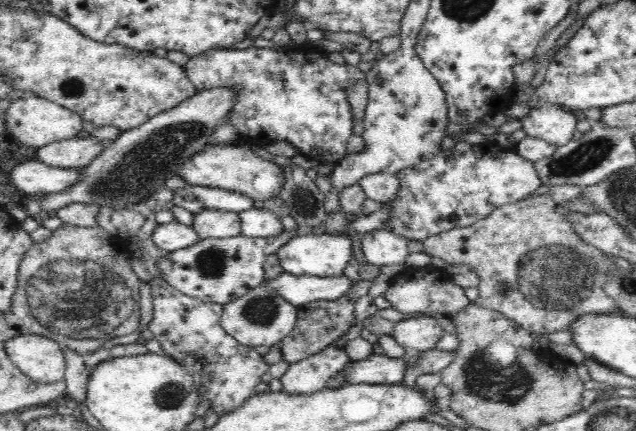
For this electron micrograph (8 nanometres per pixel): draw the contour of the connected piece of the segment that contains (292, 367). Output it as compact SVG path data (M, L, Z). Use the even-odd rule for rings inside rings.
M333 344L320 350L317 354L308 356L296 363L289 363L287 371L281 376L280 381L283 391L289 394L311 394L320 391L331 376L343 370L344 366L351 361L349 355L343 348L335 347Z

